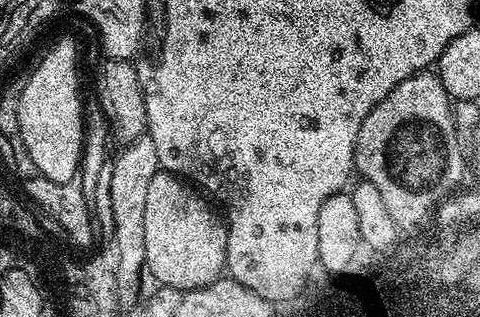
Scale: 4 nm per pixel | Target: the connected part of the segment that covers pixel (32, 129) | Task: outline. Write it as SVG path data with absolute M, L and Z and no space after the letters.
M74 41L53 44L22 88L17 109L19 136L36 172L55 183L78 176L79 162L85 159L85 99L79 96L79 51Z

